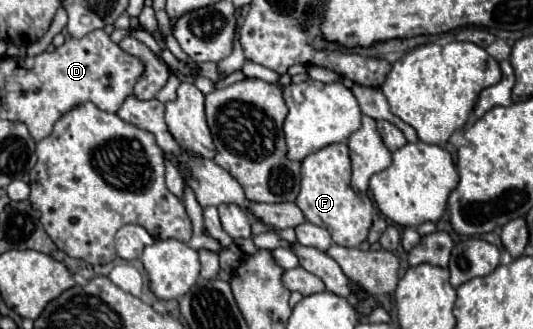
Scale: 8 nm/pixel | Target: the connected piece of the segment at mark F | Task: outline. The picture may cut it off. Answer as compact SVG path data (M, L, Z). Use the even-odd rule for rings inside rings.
M328 145L302 161L302 189L296 199L296 205L302 209L306 219L314 225L326 227L332 241L342 247L358 247L362 241L366 241L374 213L372 201L350 187L350 173L348 145Z

